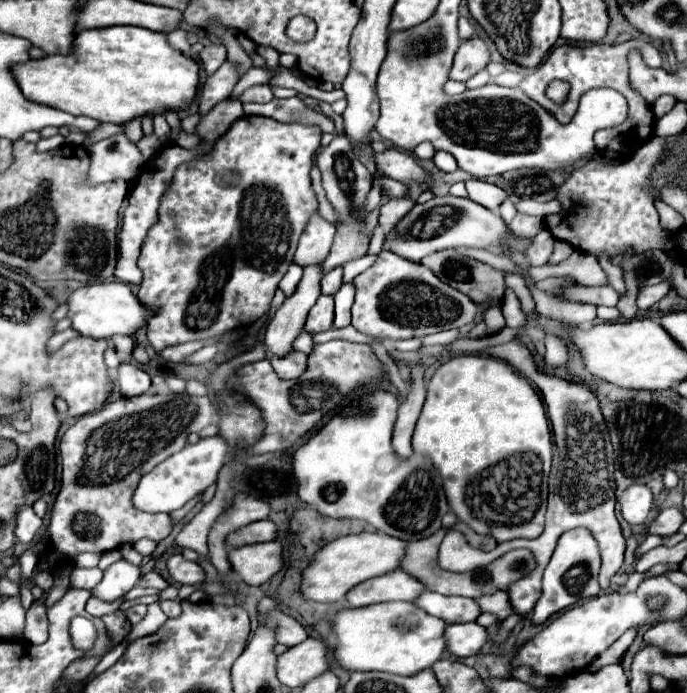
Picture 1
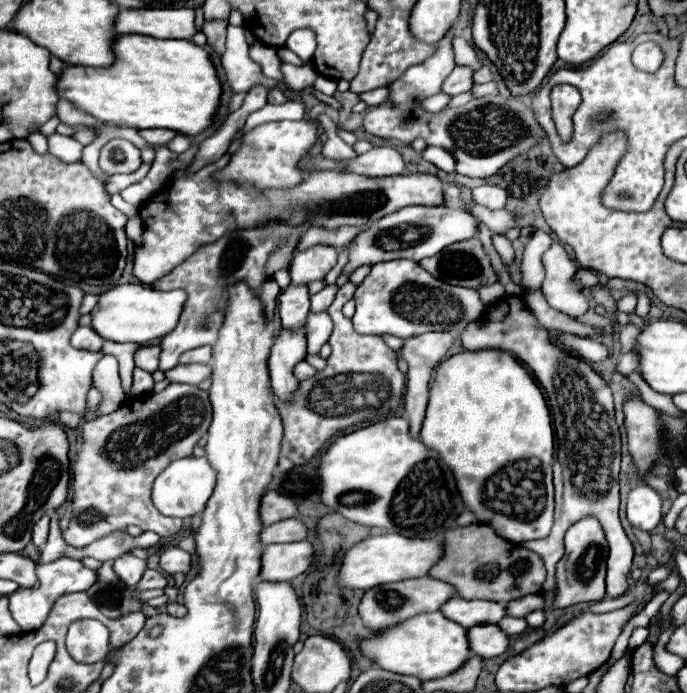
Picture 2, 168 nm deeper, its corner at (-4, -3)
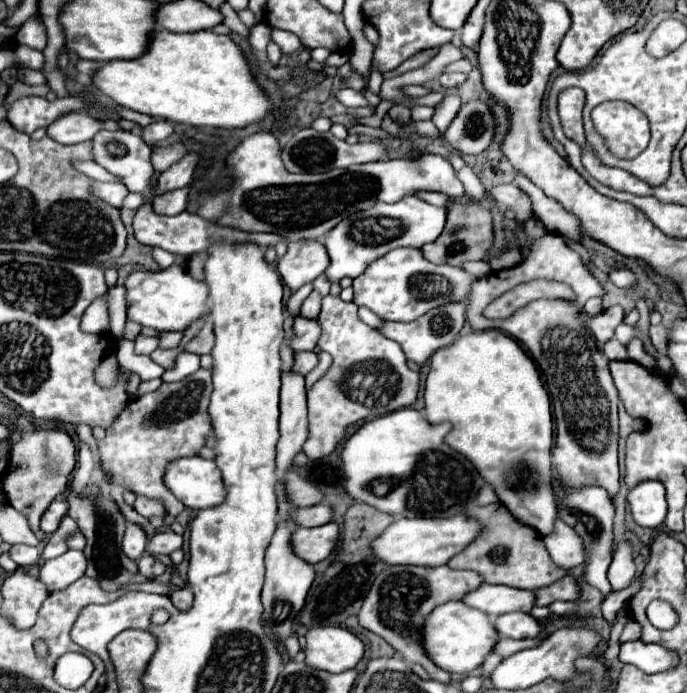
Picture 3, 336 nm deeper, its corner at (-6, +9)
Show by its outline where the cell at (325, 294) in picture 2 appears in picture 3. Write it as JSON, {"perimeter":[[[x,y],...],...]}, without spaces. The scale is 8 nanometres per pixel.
{"perimeter":[[[313,290],[301,306],[301,316],[303,318],[317,318],[321,312],[321,300],[323,300],[321,294],[317,290]]]}

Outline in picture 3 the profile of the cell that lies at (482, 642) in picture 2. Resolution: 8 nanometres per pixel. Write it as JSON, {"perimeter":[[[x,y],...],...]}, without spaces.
{"perimeter":[[[511,612],[493,618],[493,624],[499,636],[521,640],[521,638],[537,638],[541,636],[541,624],[533,616],[525,612]]]}

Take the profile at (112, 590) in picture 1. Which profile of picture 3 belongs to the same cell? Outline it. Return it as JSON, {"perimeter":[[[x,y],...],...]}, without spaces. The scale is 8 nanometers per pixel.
{"perimeter":[[[127,524],[125,530],[125,538],[123,538],[123,552],[131,558],[131,560],[139,560],[145,552],[147,546],[147,536],[145,530],[135,526],[135,524]]]}

